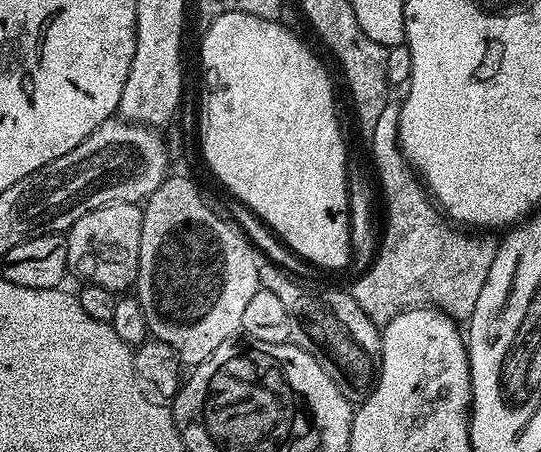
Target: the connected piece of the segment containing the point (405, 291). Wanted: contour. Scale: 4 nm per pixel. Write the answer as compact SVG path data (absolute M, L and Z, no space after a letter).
M387 101L384 113L380 113L376 121L376 129L372 129L368 136L370 155L374 158L374 171L378 174L382 199L386 202L386 228L380 231L380 242L377 244L374 259L370 266L357 276L358 280L355 281L354 287L352 286L352 294L360 309L364 309L368 318L379 325L392 322L403 311L415 309L437 309L455 321L466 321L476 309L476 300L480 297L480 289L484 289L484 281L488 281L488 269L492 269L498 243L495 240L481 239L478 236L481 234L478 233L467 233L451 225L440 214L430 192L426 190L425 183L420 181L414 168L407 163L406 155L398 144L398 109L397 102Z

